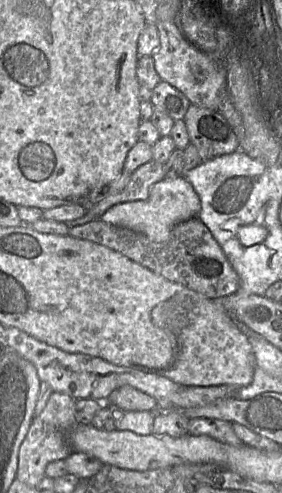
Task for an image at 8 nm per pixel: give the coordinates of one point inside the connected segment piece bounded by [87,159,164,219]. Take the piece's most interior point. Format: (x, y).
(146, 175)

